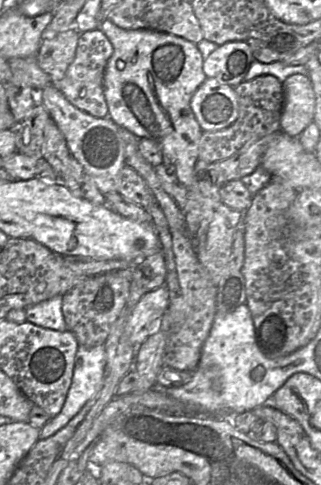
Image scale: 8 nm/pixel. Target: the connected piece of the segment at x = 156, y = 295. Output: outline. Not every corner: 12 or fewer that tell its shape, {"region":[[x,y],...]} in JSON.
{"region":[[165,285],[145,294],[127,323],[139,346],[155,334],[169,307]]}

